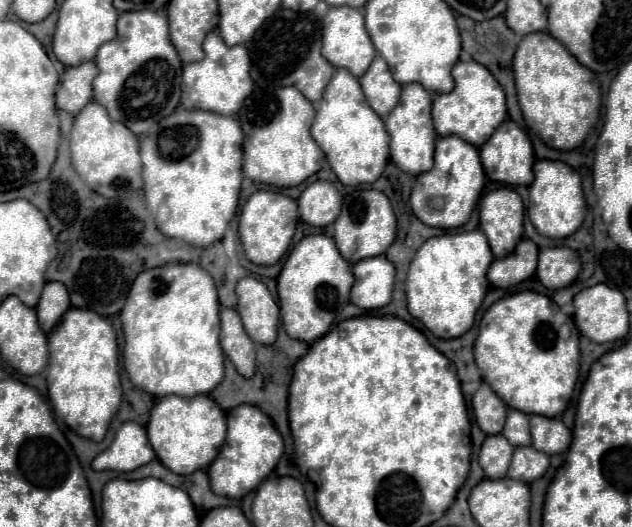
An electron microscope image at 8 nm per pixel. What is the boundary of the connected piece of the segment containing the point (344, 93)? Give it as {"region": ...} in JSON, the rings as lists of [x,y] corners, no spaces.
{"region":[[[337,69],[333,79],[329,81],[311,125],[311,137],[323,149],[331,169],[343,185],[377,181],[389,159],[389,137],[385,125],[381,117],[367,105],[357,77],[347,73],[347,69]]]}

